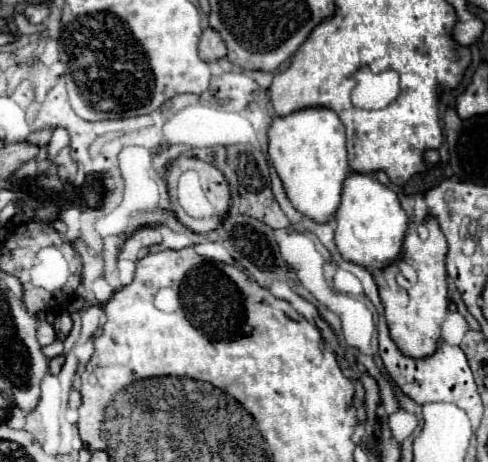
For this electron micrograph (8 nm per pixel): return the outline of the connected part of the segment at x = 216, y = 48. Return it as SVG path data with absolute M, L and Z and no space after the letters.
M205 28L203 30L203 36L199 40L199 54L205 62L213 62L213 60L219 60L223 58L227 52L225 48L225 42L221 38L221 34L213 28Z

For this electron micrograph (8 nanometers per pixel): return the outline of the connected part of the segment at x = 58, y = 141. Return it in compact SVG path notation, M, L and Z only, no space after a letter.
M57 128L53 132L53 138L49 142L49 158L53 158L59 150L63 150L65 146L69 146L69 134L67 132L61 132L61 128Z

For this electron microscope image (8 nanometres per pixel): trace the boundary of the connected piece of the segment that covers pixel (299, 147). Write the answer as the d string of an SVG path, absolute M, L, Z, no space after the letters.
M325 106L273 116L269 126L269 158L283 180L291 204L315 222L327 222L341 202L341 184L349 174L345 128L339 116Z

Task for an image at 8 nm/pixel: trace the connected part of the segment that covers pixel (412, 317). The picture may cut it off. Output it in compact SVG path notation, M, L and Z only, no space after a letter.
M429 214L429 216L425 216L423 224L429 232L429 236L425 240L421 240L421 236L417 232L419 224L409 222L407 234L403 240L403 252L401 252L401 258L417 270L417 274L419 274L417 284L407 288L407 290L401 288L395 282L395 262L393 262L393 264L383 268L385 280L383 280L383 286L379 286L379 296L381 296L383 306L385 306L385 318L389 324L391 338L403 354L413 356L413 358L425 358L425 356L435 352L437 340L441 336L441 322L445 320L447 304L449 304L447 270L445 270L445 258L447 258L449 246L447 246L447 240L445 240L441 228L437 226L437 218L433 218Z

